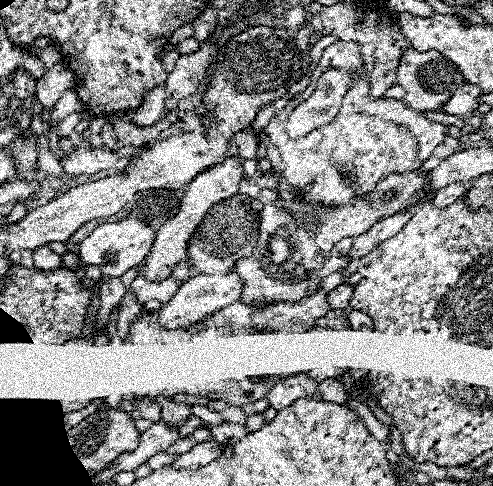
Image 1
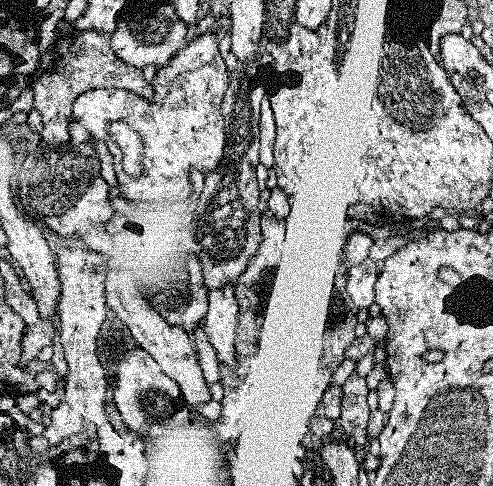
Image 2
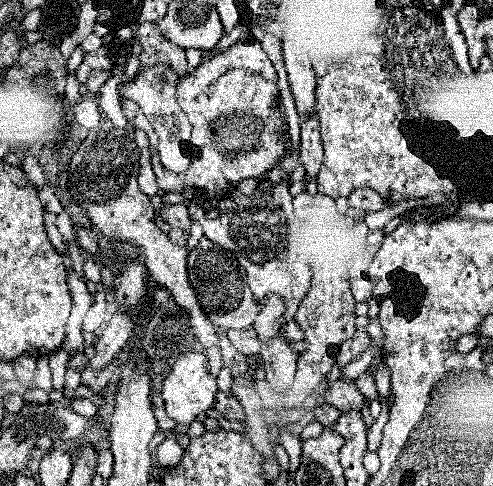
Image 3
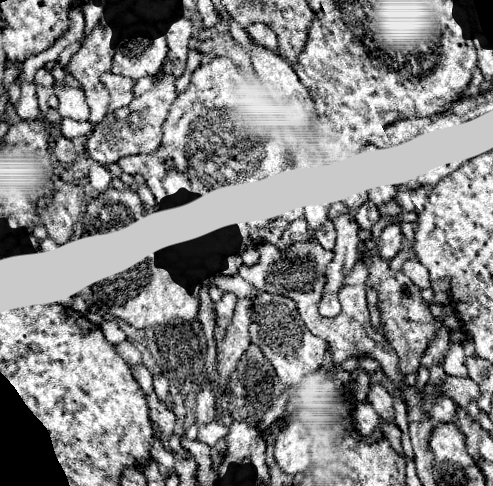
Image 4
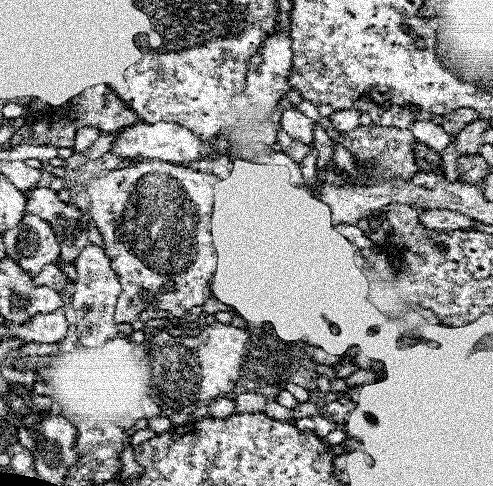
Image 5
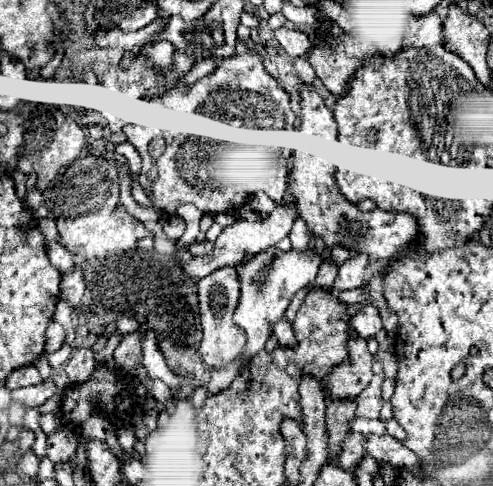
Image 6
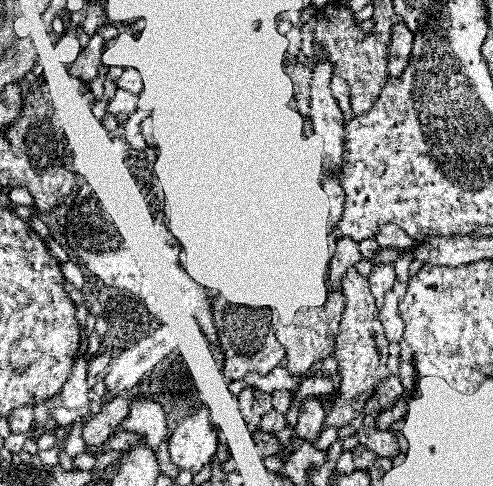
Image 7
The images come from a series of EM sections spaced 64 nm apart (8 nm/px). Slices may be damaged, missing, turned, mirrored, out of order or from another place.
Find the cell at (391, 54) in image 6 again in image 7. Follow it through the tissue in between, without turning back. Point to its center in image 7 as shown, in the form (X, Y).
(400, 54)

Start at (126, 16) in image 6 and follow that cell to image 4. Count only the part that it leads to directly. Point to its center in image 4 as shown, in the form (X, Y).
(94, 58)

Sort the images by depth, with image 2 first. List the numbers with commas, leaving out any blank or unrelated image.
2, 1, 3, 7, 4, 5, 6

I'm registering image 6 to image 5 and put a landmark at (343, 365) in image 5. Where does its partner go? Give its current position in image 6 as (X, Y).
(126, 355)

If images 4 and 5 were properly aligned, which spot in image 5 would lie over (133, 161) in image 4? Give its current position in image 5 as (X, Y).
(123, 308)

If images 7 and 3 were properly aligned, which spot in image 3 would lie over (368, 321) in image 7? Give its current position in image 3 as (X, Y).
(339, 285)

